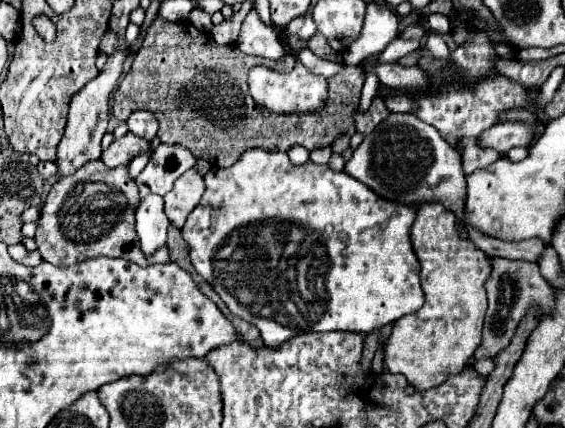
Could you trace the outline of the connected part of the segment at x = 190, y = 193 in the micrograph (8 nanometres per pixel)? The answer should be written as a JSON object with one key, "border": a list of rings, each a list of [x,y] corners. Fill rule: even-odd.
{"border":[[[193,167],[191,171],[183,173],[175,181],[175,187],[165,195],[165,213],[177,229],[183,227],[189,211],[193,211],[199,199],[203,197],[203,191],[205,191],[203,175]]]}

